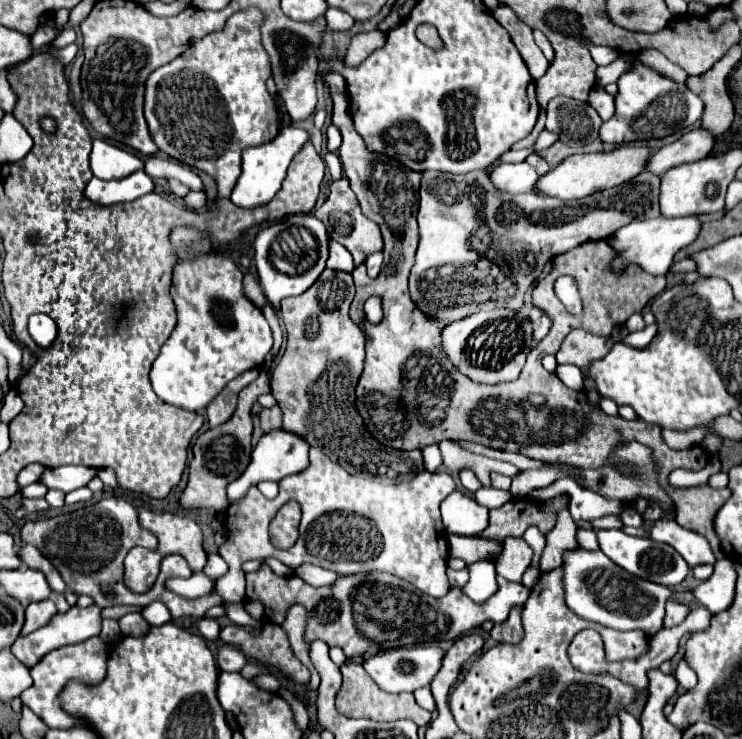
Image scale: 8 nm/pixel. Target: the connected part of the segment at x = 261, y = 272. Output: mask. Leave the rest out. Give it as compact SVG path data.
M293 214L281 222L269 224L259 230L253 242L255 248L255 266L257 276L267 300L276 313L279 312L279 302L287 296L303 294L325 270L327 262L327 228L313 214Z

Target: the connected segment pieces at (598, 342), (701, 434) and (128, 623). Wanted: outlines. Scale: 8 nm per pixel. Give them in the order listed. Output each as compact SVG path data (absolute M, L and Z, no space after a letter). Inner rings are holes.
M625 326L615 327L611 337L589 334L589 332L585 332L585 330L573 330L573 332L563 340L563 344L561 344L559 352L557 352L557 364L575 364L575 366L579 366L581 370L585 370L587 390L597 392L597 386L595 386L593 378L589 376L589 366L591 366L591 362L599 360L599 354L606 356L611 350L614 341L621 341L628 334L629 331Z
M693 428L693 432L663 432L665 442L675 448L675 450L683 450L683 448L691 448L695 444L701 444L701 440L705 438L705 428Z
M131 612L125 614L123 618L119 618L119 626L121 626L121 634L131 634L131 636L143 636L149 630L149 624L141 618L141 614Z

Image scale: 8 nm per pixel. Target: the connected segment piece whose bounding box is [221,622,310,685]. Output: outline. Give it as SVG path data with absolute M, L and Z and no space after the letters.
M267 622L257 636L237 624L229 624L221 630L221 640L243 648L247 656L255 656L263 664L271 664L297 684L306 684L310 679L310 671L293 654L287 634L279 624Z

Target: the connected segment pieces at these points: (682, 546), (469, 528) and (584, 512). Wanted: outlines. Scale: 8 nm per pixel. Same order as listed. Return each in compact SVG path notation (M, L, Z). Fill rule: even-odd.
M657 520L649 528L649 538L655 542L665 542L673 546L685 562L695 568L699 564L715 564L715 556L711 552L711 546L707 538L699 532L693 532L689 528L683 528L677 524L677 520Z
M457 490L441 502L441 516L451 534L479 534L489 524L489 510Z
M570 478L558 480L544 489L533 490L526 497L547 500L563 493L568 493L570 496L569 512L571 512L573 520L577 520L577 522L579 520L591 522L591 520L603 518L607 514L619 514L621 510L627 508L627 502L605 498L599 492L581 487Z

